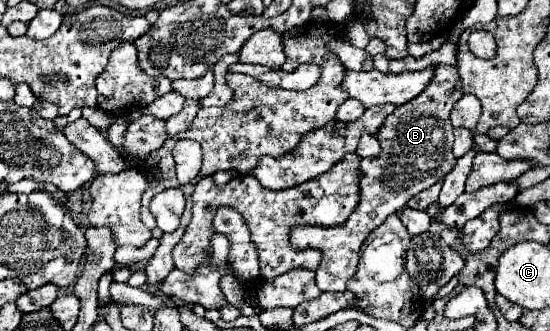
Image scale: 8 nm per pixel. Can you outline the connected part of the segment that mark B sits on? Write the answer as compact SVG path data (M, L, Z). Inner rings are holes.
M437 65L435 77L429 87L415 99L397 107L377 131L381 155L373 159L361 159L359 175L359 205L343 225L319 227L319 225L293 225L289 243L295 251L319 249L323 261L315 271L315 281L321 291L345 291L347 281L353 277L359 263L359 249L367 235L379 227L391 213L401 211L407 201L423 189L443 181L455 167L451 153L453 129L449 123L449 111L463 95L461 79L453 65Z

